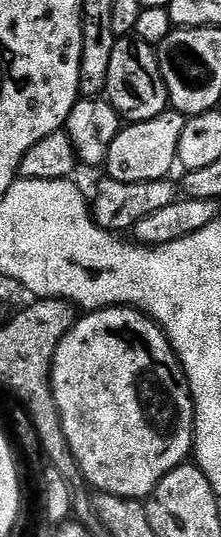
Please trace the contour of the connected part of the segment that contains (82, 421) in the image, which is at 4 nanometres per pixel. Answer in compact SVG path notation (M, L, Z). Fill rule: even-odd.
M115 306L113 308L99 308L97 312L86 312L82 317L75 319L73 328L70 329L69 334L60 342L60 346L56 346L56 354L54 355L54 365L50 371L50 381L52 382L52 390L56 398L56 406L60 410L60 418L64 422L64 434L68 438L68 446L74 455L74 461L78 464L78 468L82 472L85 483L91 484L94 488L99 488L97 491L102 494L109 494L112 496L120 496L124 500L142 500L149 497L150 493L154 491L154 487L161 482L162 479L168 475L173 468L178 468L180 465L187 463L188 457L194 450L194 396L190 393L190 383L186 377L186 372L182 368L181 362L178 360L178 353L174 351L174 347L170 345L170 339L163 332L162 327L151 320L144 312L139 312L134 306Z

